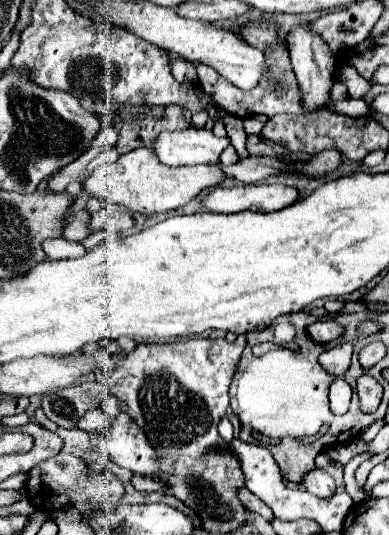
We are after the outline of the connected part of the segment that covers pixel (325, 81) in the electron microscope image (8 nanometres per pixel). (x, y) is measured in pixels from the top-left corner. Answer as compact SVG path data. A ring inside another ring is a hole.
M307 24L295 26L289 34L287 34L287 44L289 44L289 54L291 54L291 64L293 64L293 72L297 76L299 82L299 90L301 90L301 106L305 110L305 114L313 114L313 112L321 112L325 108L333 108L333 112L341 112L345 116L367 116L367 104L365 100L343 100L343 102L333 102L329 100L329 92L335 84L335 56L333 52L327 48L327 44L309 30Z

